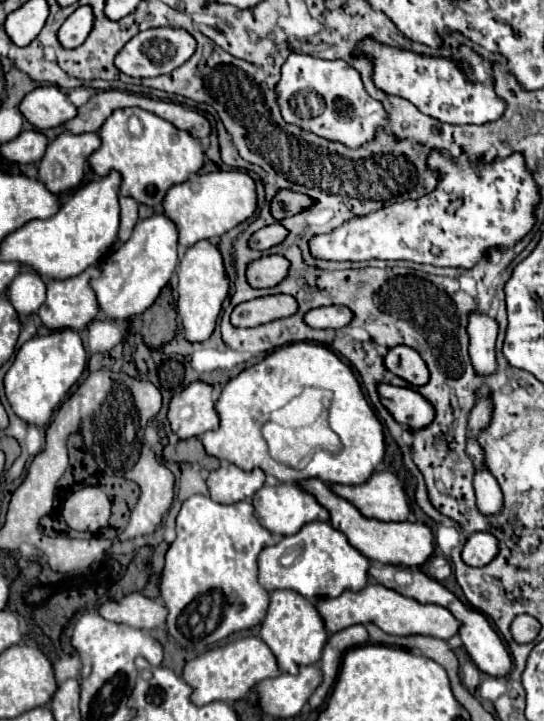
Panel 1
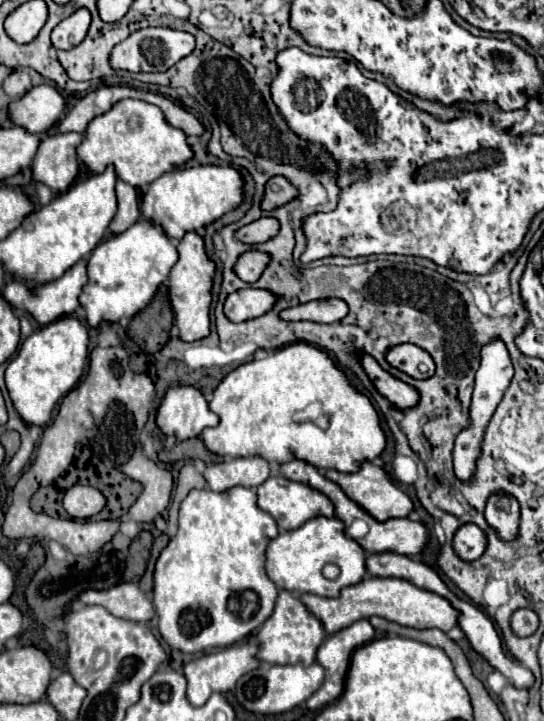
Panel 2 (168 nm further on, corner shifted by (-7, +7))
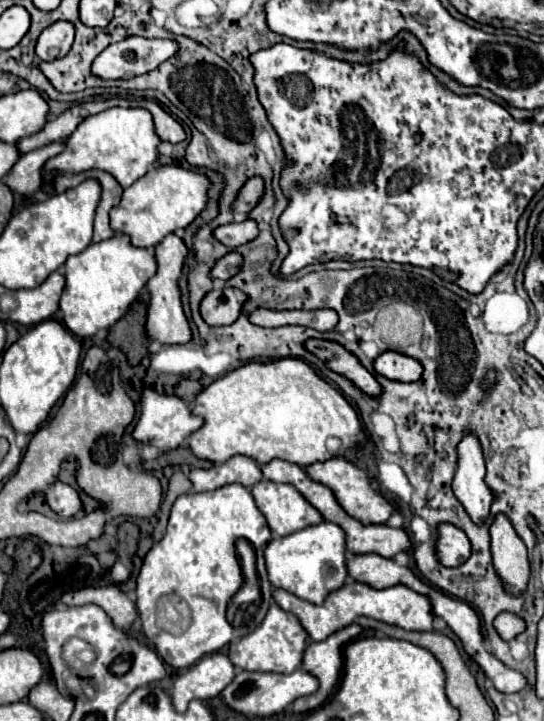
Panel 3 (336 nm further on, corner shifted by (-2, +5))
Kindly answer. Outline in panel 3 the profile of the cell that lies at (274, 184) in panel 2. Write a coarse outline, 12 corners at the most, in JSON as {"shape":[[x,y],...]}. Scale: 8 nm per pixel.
{"shape":[[249,178],[231,204],[247,214],[263,196],[263,180]]}

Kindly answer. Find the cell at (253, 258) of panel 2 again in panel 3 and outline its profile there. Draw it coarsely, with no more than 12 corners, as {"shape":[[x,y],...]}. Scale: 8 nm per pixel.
{"shape":[[229,252],[215,262],[211,278],[229,280],[241,268],[241,256]]}

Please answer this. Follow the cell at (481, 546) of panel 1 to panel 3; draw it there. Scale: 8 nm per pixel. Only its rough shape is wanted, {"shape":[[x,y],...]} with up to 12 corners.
{"shape":[[457,526],[437,528],[435,554],[443,566],[471,556],[469,538]]}

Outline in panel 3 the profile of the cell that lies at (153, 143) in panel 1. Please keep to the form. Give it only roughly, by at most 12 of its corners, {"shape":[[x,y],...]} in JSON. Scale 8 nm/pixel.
{"shape":[[145,108],[85,118],[47,172],[105,170],[123,188],[157,160]]}

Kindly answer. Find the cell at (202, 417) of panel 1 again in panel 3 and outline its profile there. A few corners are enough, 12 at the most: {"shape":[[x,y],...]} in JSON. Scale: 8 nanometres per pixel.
{"shape":[[141,394],[131,436],[173,450],[203,418],[177,396]]}

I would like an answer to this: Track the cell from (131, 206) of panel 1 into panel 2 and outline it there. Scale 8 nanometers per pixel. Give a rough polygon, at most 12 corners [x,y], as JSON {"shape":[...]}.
{"shape":[[118,180],[114,234],[126,232],[140,218],[138,188]]}

